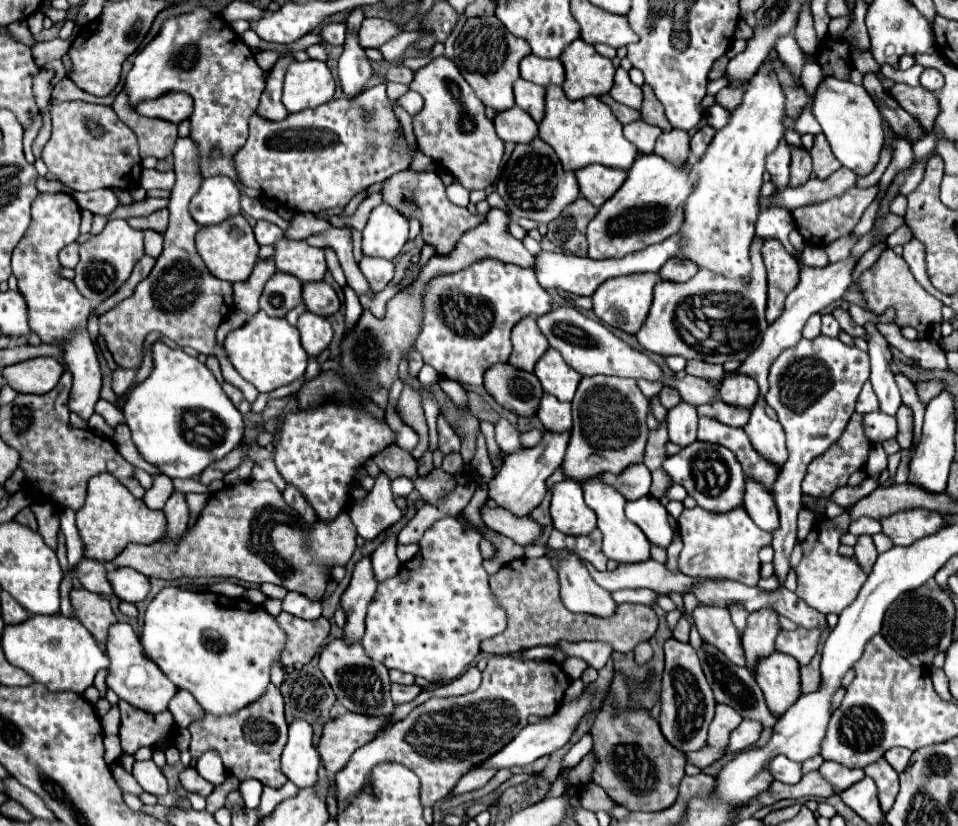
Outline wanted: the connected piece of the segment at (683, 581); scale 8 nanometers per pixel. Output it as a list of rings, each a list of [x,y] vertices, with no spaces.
[[[654,559],[640,563],[622,563],[616,571],[604,571],[604,573],[596,571],[590,563],[586,563],[586,567],[592,579],[608,591],[646,587],[660,595],[670,595],[670,593],[686,595],[692,593],[694,587],[704,583],[704,577],[688,577],[684,573],[670,571],[666,569],[664,563],[658,563]]]

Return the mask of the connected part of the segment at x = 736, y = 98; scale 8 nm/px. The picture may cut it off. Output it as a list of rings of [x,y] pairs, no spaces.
[[[742,85],[740,89],[732,89],[732,87],[724,87],[716,97],[718,97],[718,105],[722,105],[724,109],[736,109],[742,103],[746,85]]]

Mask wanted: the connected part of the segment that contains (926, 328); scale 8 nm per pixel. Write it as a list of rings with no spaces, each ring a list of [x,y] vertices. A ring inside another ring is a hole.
[[[886,249],[880,255],[880,259],[858,277],[856,285],[862,297],[866,299],[868,311],[880,317],[886,313],[886,309],[894,309],[894,323],[898,327],[914,327],[918,331],[918,339],[926,339],[930,335],[930,327],[942,321],[942,303],[936,297],[932,297],[924,287],[920,287],[916,279],[912,279],[908,265],[902,257],[894,255],[892,249]]]

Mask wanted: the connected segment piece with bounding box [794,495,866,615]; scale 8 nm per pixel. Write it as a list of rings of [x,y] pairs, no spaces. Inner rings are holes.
[[[804,495],[802,505],[804,505],[804,509],[814,513],[816,523],[814,523],[812,531],[806,535],[806,539],[802,541],[802,553],[804,555],[802,555],[800,565],[794,567],[796,577],[798,577],[796,595],[806,605],[820,611],[822,615],[828,615],[828,613],[840,615],[856,599],[856,595],[860,593],[860,587],[864,585],[866,575],[858,567],[858,563],[854,559],[838,555],[838,545],[840,543],[836,543],[836,523],[830,525],[830,517],[816,511],[816,499],[810,497],[810,495]]]

